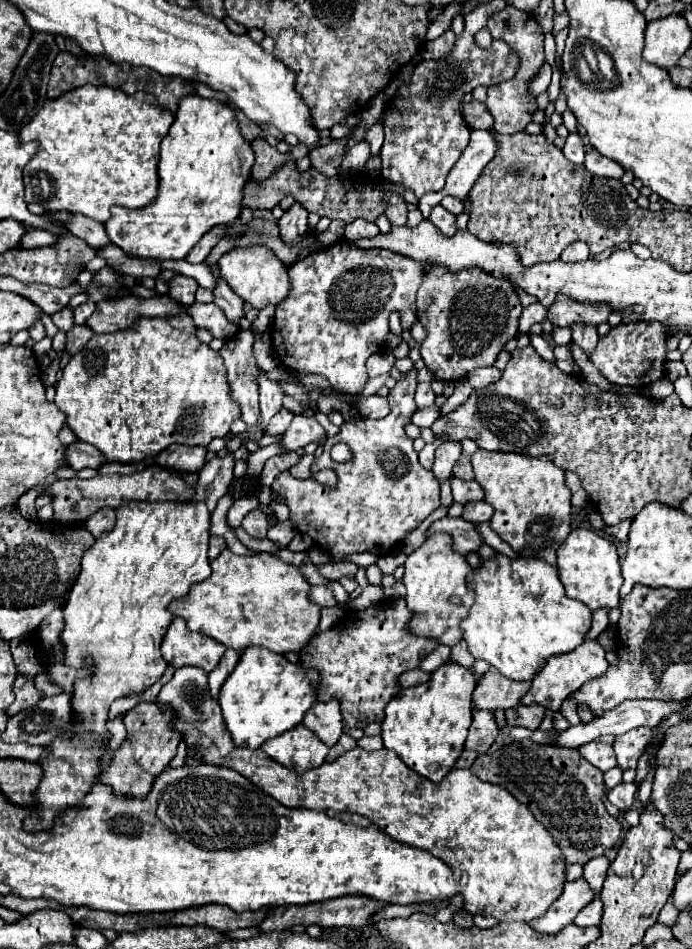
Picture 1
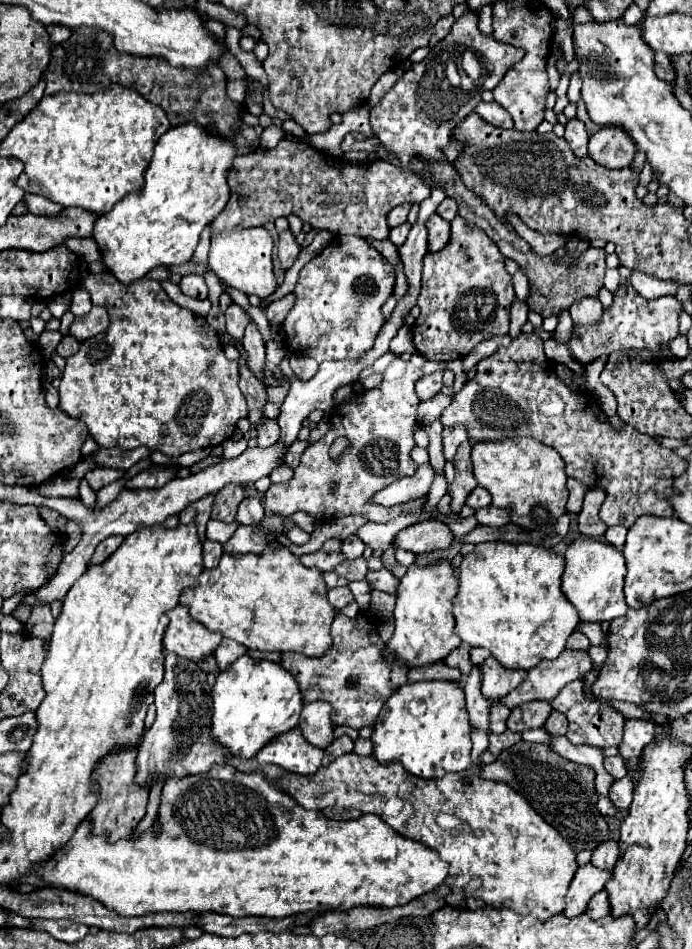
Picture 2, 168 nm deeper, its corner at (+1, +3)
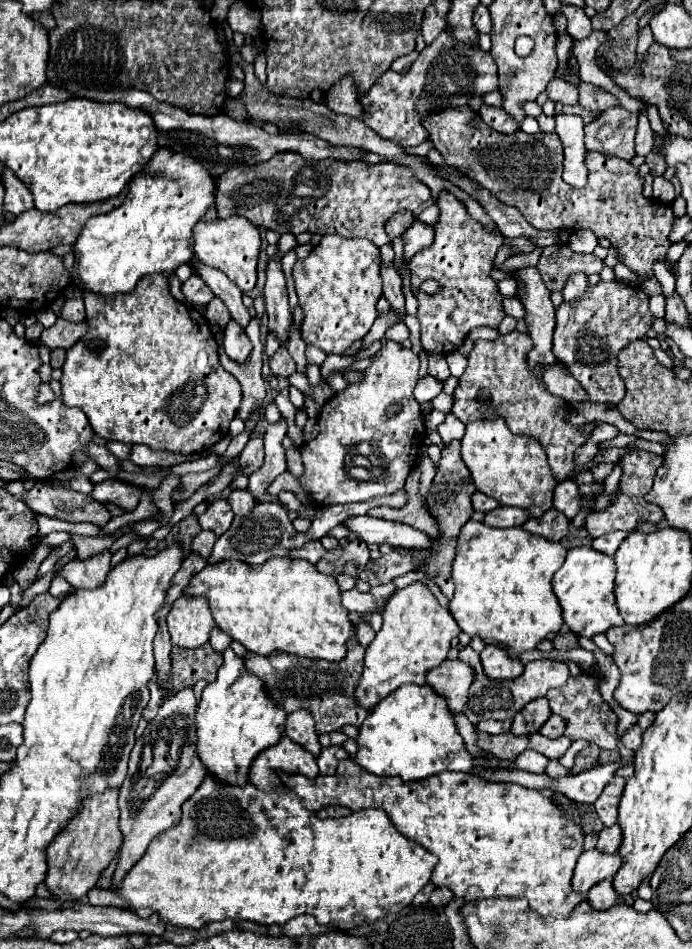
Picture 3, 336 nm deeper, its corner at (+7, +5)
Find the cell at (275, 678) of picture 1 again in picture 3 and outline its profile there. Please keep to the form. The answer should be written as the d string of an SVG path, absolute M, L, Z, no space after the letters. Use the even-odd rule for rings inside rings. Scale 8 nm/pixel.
M231 648L223 652L223 660L225 662L219 668L217 680L205 686L195 714L195 752L211 778L217 782L243 786L249 780L249 768L257 754L281 740L287 714L283 714L281 708L275 708L271 700L267 700L263 684L259 684L259 680L247 672L243 660L235 656Z

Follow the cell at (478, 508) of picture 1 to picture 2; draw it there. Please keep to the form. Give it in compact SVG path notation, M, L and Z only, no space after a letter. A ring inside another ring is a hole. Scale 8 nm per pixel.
M485 506L485 508L479 508L475 512L475 518L479 524L485 524L485 526L493 526L493 528L499 528L503 524L509 522L509 516L505 510L501 508L495 508L495 506Z

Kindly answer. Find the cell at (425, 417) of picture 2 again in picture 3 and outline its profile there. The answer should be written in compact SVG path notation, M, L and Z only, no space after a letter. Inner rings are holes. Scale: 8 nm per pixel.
M441 392L439 396L435 396L431 402L433 402L433 408L435 410L441 410L443 414L449 414L451 408L453 408L453 396L451 394L445 394L445 392Z

